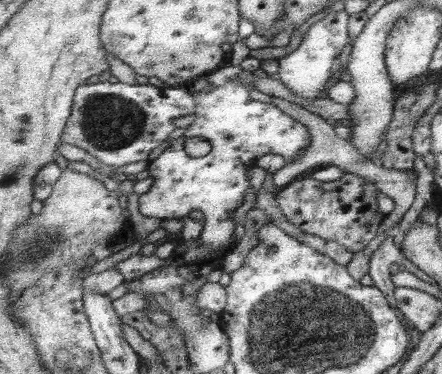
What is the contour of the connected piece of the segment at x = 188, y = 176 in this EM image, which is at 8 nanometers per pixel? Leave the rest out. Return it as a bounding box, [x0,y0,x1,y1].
[137,81,313,252]

